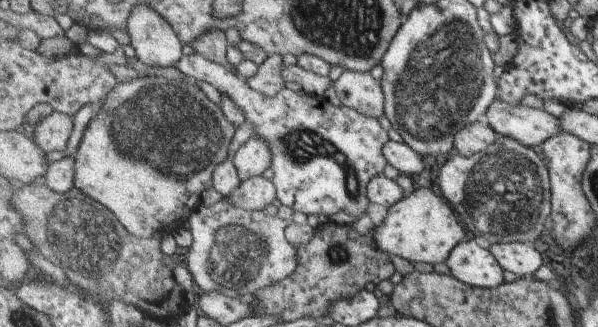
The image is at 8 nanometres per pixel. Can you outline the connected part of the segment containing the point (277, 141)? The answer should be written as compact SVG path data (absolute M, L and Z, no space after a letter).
M196 52L183 56L176 68L184 75L204 81L224 93L244 112L245 121L253 125L253 136L269 143L272 154L271 169L274 173L272 182L277 189L277 199L286 207L304 215L322 214L325 217L344 212L356 221L367 214L370 208L369 185L378 176L384 174L388 160L383 154L383 147L390 141L386 128L375 117L360 114L354 108L341 105L339 108L327 104L324 99L305 92L282 90L276 97L268 97L253 90L245 80L220 64L203 58Z

